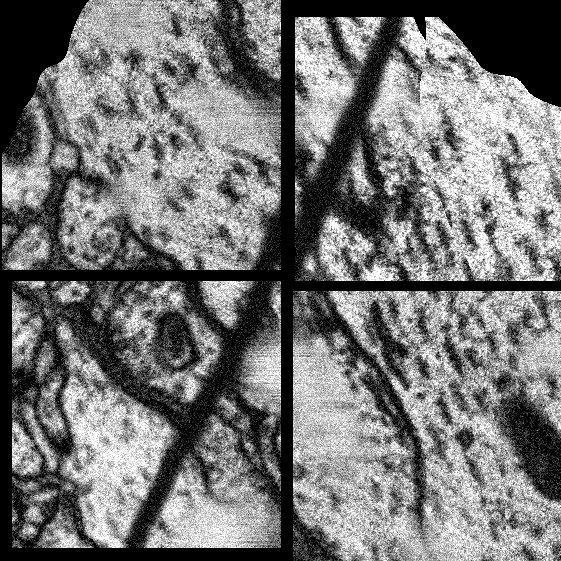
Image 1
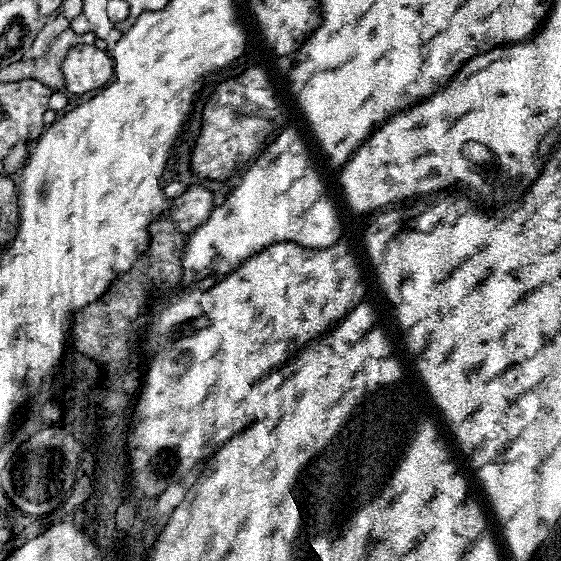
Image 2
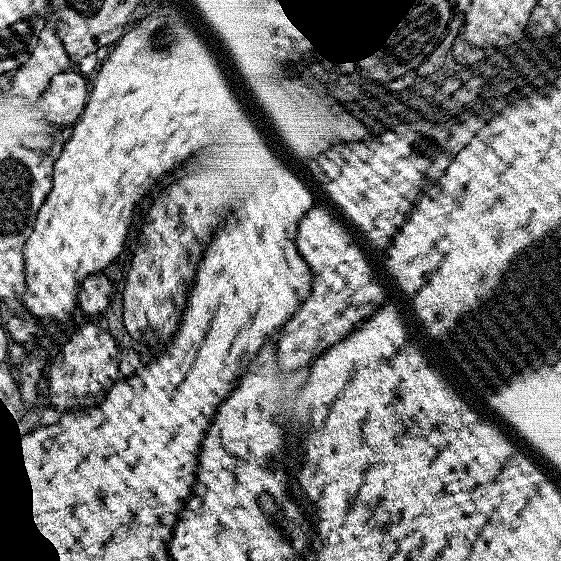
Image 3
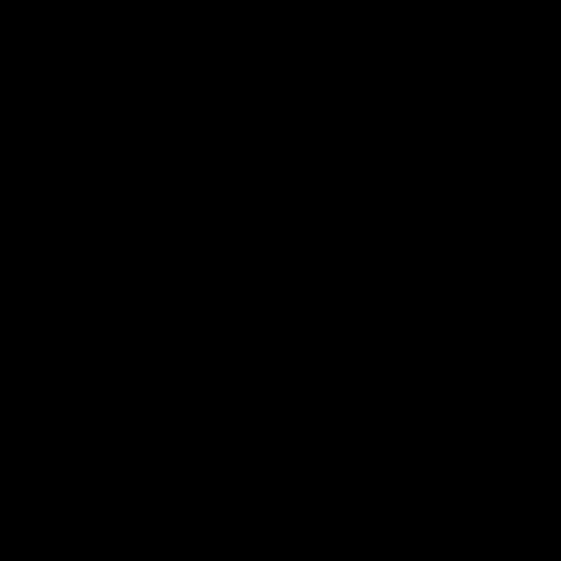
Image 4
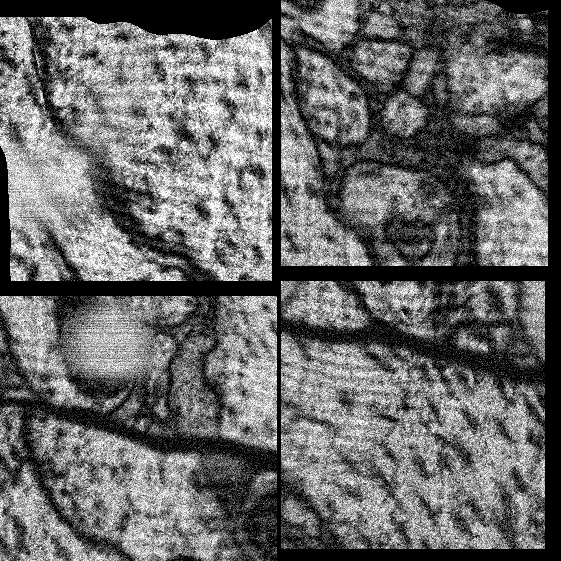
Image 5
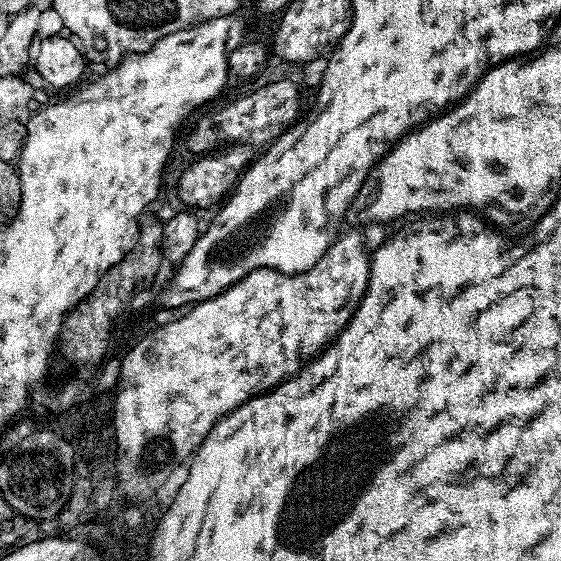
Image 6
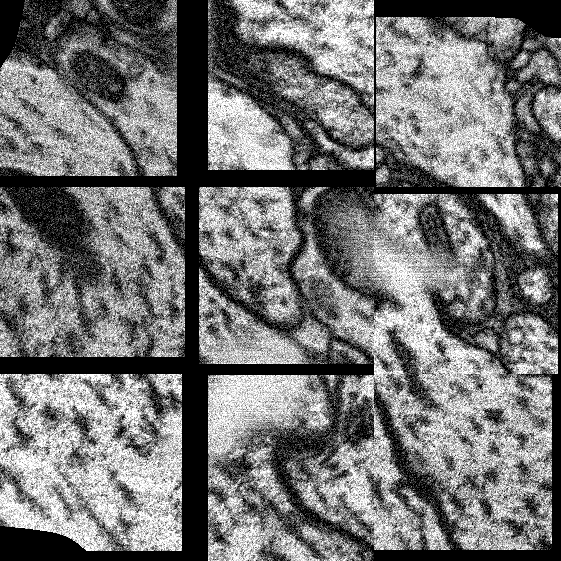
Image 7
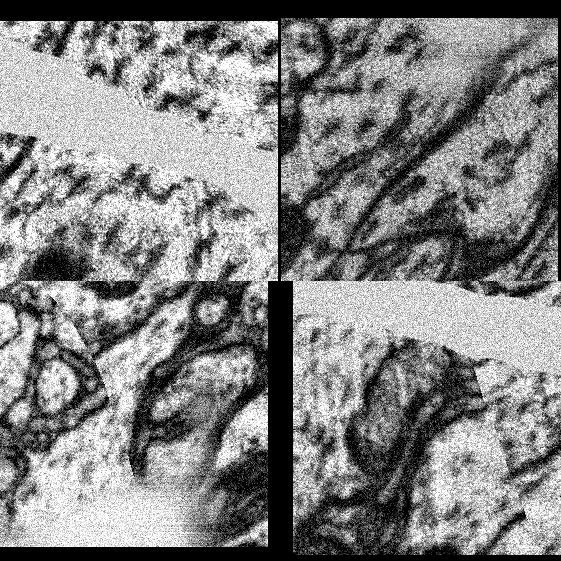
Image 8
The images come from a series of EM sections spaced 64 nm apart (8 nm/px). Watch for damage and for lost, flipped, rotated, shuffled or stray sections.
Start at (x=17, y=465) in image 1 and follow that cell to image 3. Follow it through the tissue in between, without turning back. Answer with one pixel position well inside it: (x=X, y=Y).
(x=63, y=100)

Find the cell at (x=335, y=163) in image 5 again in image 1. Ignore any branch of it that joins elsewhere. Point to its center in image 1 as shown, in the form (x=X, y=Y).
(x=136, y=251)

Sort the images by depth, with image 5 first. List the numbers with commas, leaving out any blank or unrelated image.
5, 1, 7, 8, 6, 2, 3

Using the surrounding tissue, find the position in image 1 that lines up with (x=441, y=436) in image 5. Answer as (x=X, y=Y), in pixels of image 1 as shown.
(x=496, y=274)

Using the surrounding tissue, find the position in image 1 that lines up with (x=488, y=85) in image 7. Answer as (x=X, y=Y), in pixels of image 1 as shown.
(x=87, y=495)

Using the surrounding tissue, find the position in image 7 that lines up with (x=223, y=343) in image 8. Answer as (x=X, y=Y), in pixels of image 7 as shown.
(x=497, y=296)

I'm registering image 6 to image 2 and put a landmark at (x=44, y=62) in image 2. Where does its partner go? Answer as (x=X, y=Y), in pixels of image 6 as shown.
(x=20, y=53)

